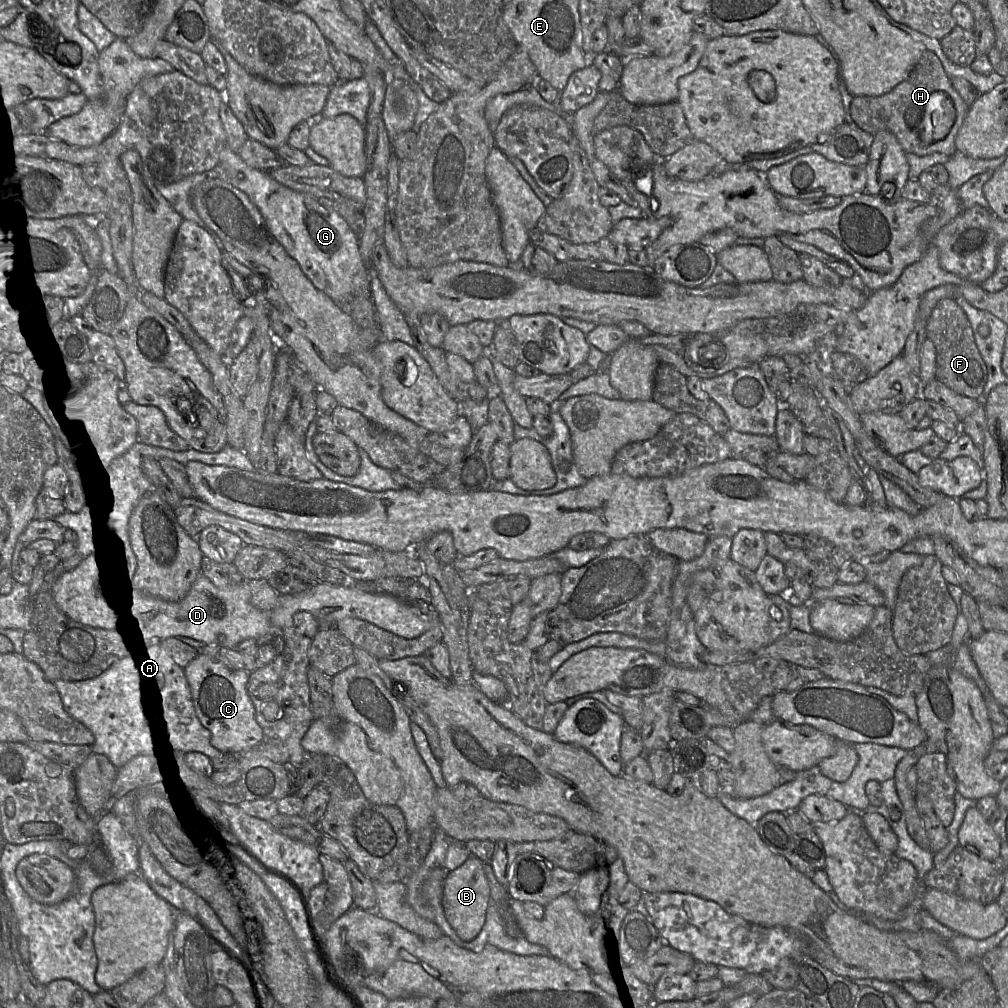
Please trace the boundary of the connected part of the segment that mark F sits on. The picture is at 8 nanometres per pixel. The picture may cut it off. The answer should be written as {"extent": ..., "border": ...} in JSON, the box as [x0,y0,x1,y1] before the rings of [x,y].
{"extent":[926,299,987,402],"border":[[[943,299],[936,304],[927,322],[926,336],[936,349],[936,378],[957,394],[983,402],[987,366],[975,344],[965,312],[953,299]]]}

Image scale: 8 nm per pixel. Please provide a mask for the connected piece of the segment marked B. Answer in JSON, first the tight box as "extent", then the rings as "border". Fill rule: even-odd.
{"extent":[442,855,491,942],"border":[[[471,855],[460,867],[448,873],[444,883],[442,906],[444,914],[457,935],[465,942],[473,940],[481,931],[490,902],[491,887],[483,861]]]}

